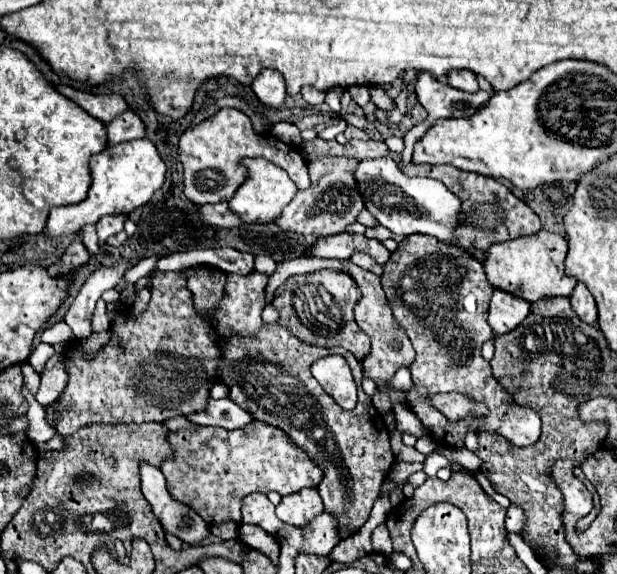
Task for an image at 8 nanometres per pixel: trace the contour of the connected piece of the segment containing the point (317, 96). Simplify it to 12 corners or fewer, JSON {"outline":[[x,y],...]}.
{"outline":[[304,86],[300,90],[308,104],[322,104],[324,92]]}

